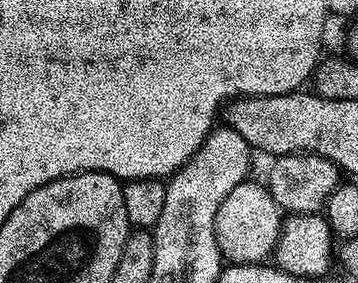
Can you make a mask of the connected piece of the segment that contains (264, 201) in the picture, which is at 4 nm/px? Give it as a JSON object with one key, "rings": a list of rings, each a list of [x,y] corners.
{"rings":[[[246,180],[222,200],[216,217],[216,239],[221,255],[232,264],[264,264],[273,257],[276,241],[282,229],[282,211],[268,191],[267,185],[260,186]]]}

